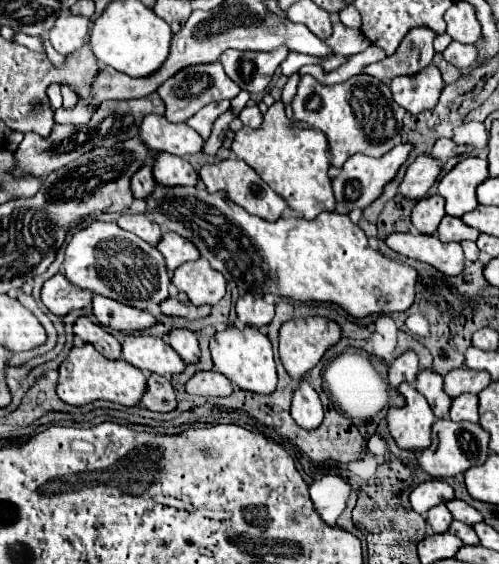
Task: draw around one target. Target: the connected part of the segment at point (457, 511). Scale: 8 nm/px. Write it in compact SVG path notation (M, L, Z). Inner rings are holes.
M451 499L451 501L447 501L445 505L447 505L447 509L451 511L453 519L457 519L457 521L461 521L461 523L465 523L465 525L475 525L475 523L483 521L483 515L481 515L475 507L467 505L467 503L461 501L461 499Z

